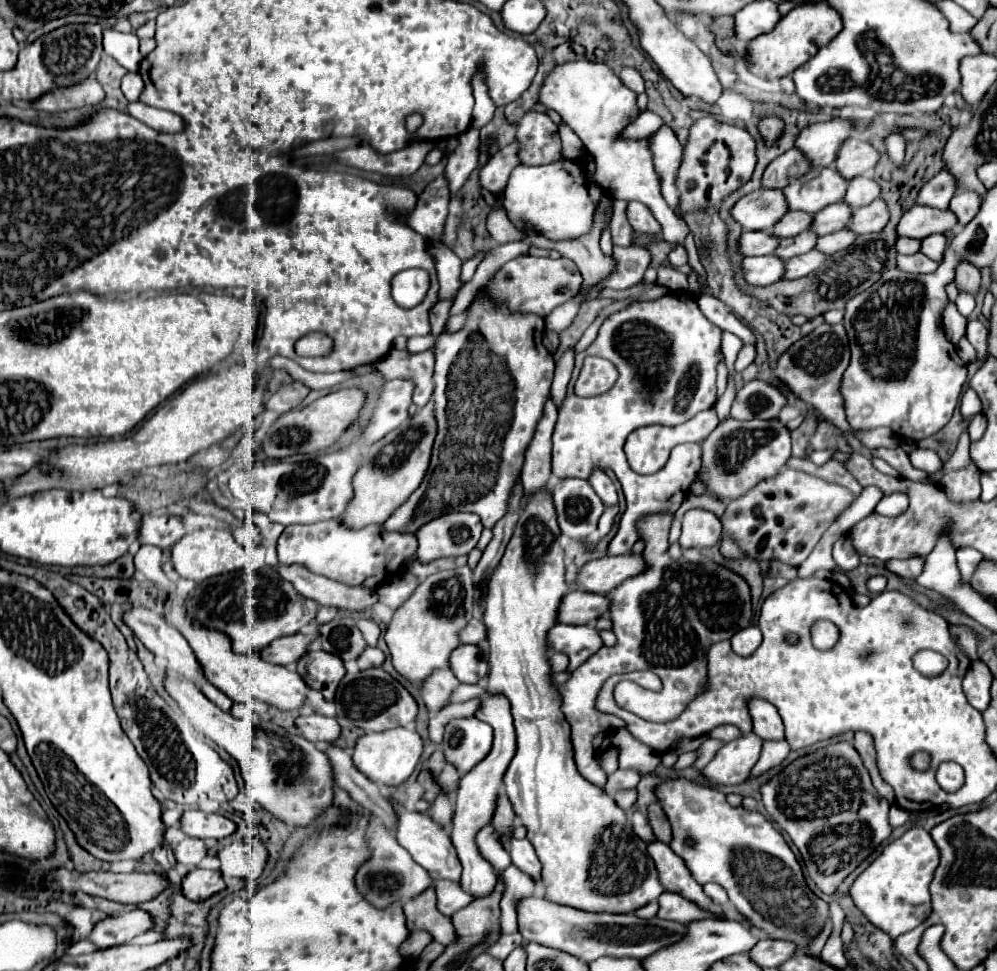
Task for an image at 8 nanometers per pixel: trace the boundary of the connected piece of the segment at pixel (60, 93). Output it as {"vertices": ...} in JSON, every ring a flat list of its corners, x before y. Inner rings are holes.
{"vertices":[[93,75,85,77,83,81,71,85,71,87,55,87,47,91,45,95,29,101,31,107,41,111,69,111,69,109,81,109,81,107,95,107,105,97,101,85]]}

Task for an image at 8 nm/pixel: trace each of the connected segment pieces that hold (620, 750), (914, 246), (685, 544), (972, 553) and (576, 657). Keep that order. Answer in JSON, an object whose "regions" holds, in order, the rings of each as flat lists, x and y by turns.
{"regions":[[[619,729,611,735,611,745,617,749,617,763,623,769,639,769,649,773,659,765,659,755,635,739,627,729]],[[901,237,897,241,897,253,915,253,921,249,921,239,909,239,909,237]],[[689,509,683,517,683,533,679,545,683,549,705,549,721,541,721,521,705,509]],[[959,549,957,551,957,567,961,573,963,583,969,583,977,565,981,563,981,553,975,549]],[[559,623,551,629,551,647,569,655,567,672,570,674,603,647,603,639,593,625]]]}

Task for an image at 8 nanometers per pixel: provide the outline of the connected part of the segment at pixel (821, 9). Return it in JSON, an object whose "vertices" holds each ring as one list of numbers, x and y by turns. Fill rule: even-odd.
{"vertices":[[827,1,801,3,791,13,787,13,771,33,759,35,759,39,749,43,749,47,747,47,747,51,749,51,749,71,763,77,763,79,785,77,785,75,793,73,799,65,809,61,841,29,843,29,841,15]]}

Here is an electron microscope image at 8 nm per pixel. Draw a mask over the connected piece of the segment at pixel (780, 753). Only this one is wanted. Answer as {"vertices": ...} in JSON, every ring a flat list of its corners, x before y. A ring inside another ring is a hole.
{"vertices":[[779,739,779,741,763,741,761,757,759,757,757,765,753,767,751,777,759,777,765,771,769,771,771,767,783,763,783,759,787,757,787,753,789,753,789,743,785,739]]}

